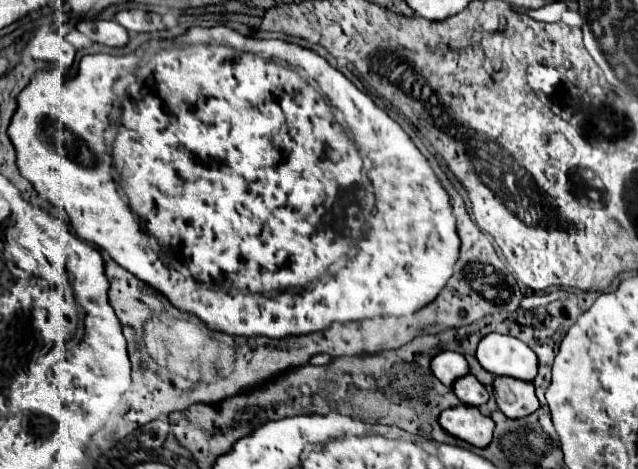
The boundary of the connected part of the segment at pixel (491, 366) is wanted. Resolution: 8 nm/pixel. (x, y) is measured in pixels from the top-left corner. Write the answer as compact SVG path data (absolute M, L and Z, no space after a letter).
M489 333L483 337L477 347L477 359L493 375L509 375L521 381L533 381L537 375L537 355L511 335Z

